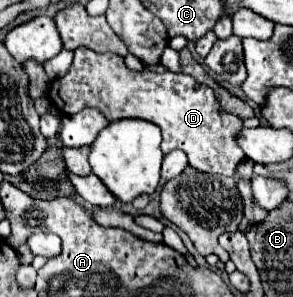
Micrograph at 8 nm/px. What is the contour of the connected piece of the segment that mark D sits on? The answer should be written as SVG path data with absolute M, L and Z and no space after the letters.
M76 49L74 61L68 73L54 79L48 89L48 99L62 115L74 115L80 109L96 107L108 121L136 117L152 121L162 129L164 155L172 149L182 149L194 169L212 175L234 175L234 167L246 159L238 145L238 133L242 131L242 119L226 113L216 103L214 91L200 85L194 77L184 73L150 73L132 71L126 67L124 57L116 53L94 53L92 49Z

